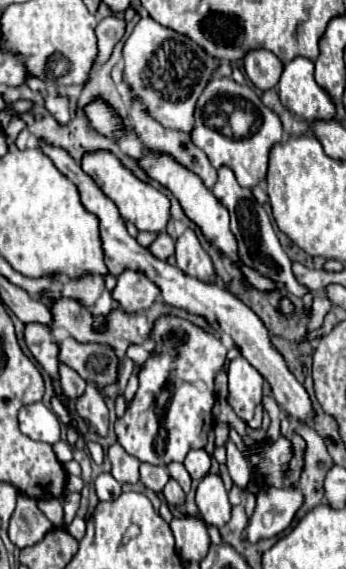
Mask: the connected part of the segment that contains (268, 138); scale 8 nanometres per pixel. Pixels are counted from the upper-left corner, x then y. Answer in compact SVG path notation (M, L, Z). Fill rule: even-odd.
M213 76L211 84L203 88L195 106L195 128L191 130L191 142L207 154L215 170L219 170L221 166L229 166L235 172L235 178L241 186L253 188L261 178L265 178L269 150L275 142L281 140L281 136L283 128L279 116L273 110L269 110L247 84L237 84L231 78ZM233 110L243 110L249 118L249 130L241 138L235 138L233 132L229 132L229 114Z

